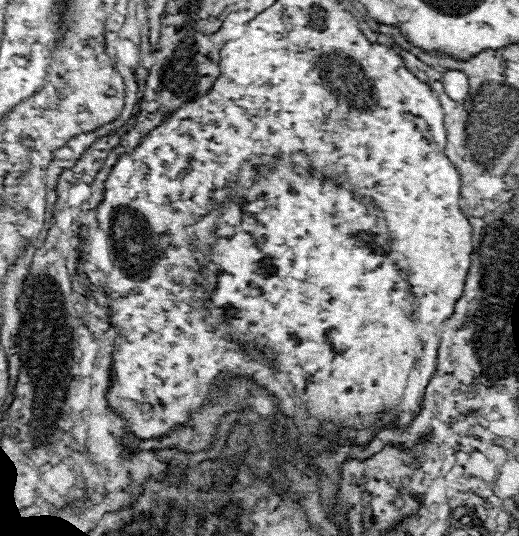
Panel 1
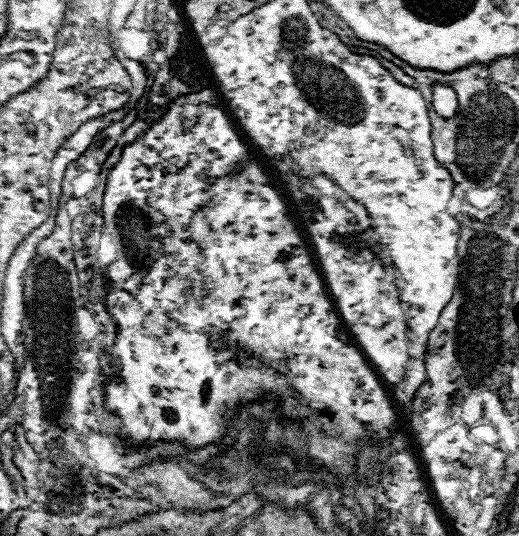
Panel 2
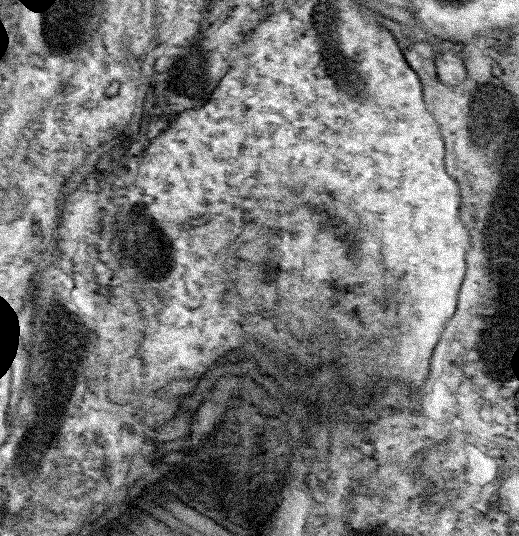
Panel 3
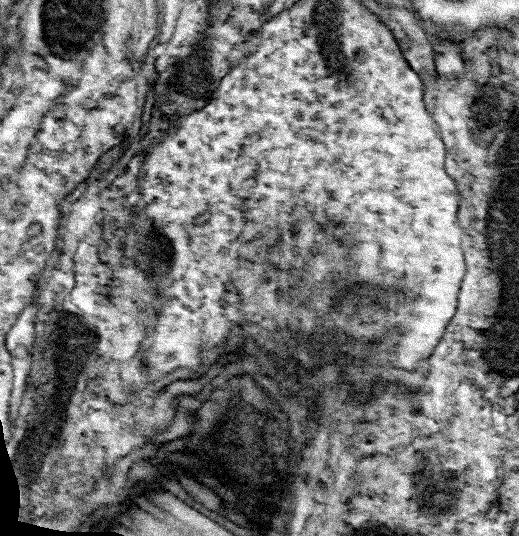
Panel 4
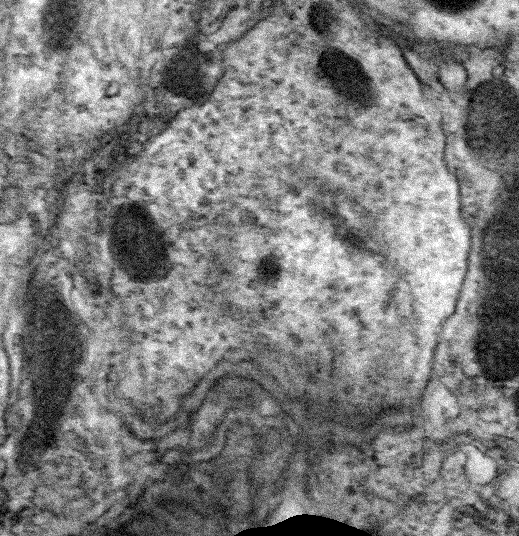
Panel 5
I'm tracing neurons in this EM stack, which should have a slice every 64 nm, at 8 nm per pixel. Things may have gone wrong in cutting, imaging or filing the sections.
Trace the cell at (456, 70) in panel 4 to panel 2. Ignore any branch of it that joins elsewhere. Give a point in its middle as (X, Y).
(445, 101)

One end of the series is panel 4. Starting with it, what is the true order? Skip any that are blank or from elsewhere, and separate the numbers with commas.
4, 3, 5, 1, 2

